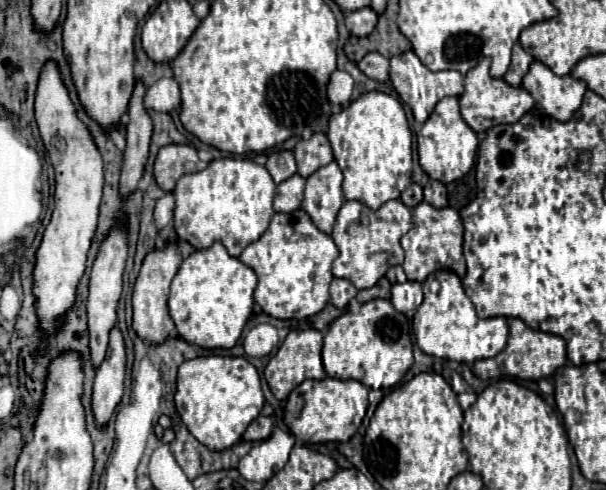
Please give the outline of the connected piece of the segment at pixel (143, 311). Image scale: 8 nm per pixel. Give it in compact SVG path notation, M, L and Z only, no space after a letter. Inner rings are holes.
M169 243L163 249L155 249L145 257L141 273L137 277L137 283L133 289L133 329L139 335L139 339L149 341L151 345L165 343L167 337L175 331L175 323L171 321L167 311L167 295L169 295L171 279L175 277L179 265L181 265L181 257L179 257L177 245Z

